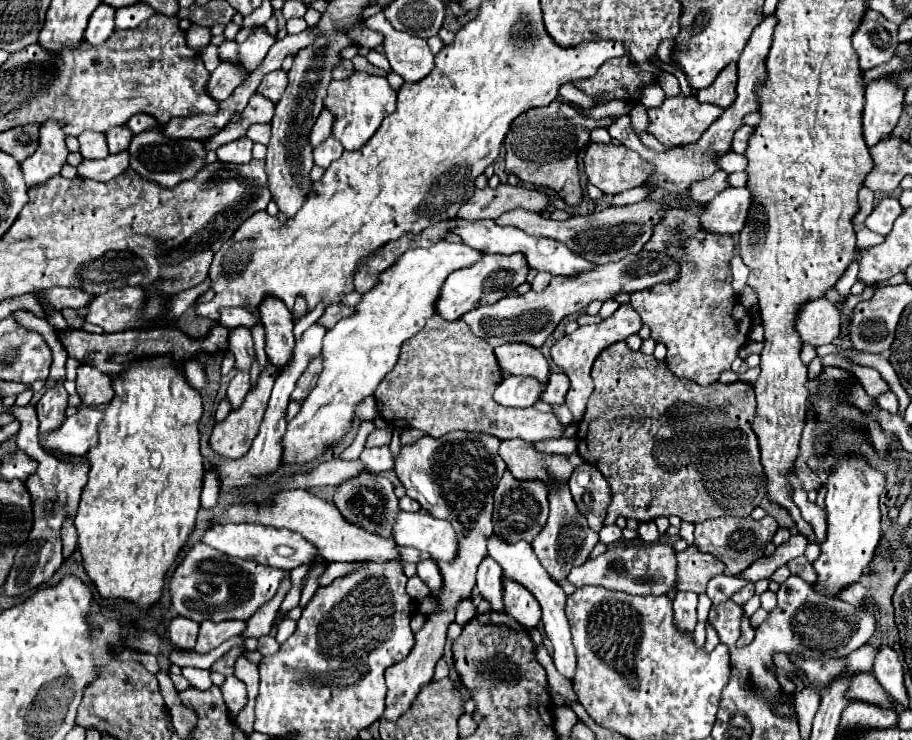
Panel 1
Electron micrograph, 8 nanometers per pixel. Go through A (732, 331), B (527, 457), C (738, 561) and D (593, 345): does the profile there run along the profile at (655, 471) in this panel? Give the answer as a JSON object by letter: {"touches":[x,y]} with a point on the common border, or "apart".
{"A":{"touches":[687,377]},"B":{"touches":[580,455]},"C":{"touches":[720,516]},"D":{"touches":[592,378]}}

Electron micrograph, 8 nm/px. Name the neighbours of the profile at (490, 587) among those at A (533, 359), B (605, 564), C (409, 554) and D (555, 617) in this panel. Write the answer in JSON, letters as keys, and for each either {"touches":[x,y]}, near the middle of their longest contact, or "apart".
{"A":"apart","B":"apart","C":"apart","D":{"touches":[496,563]}}

